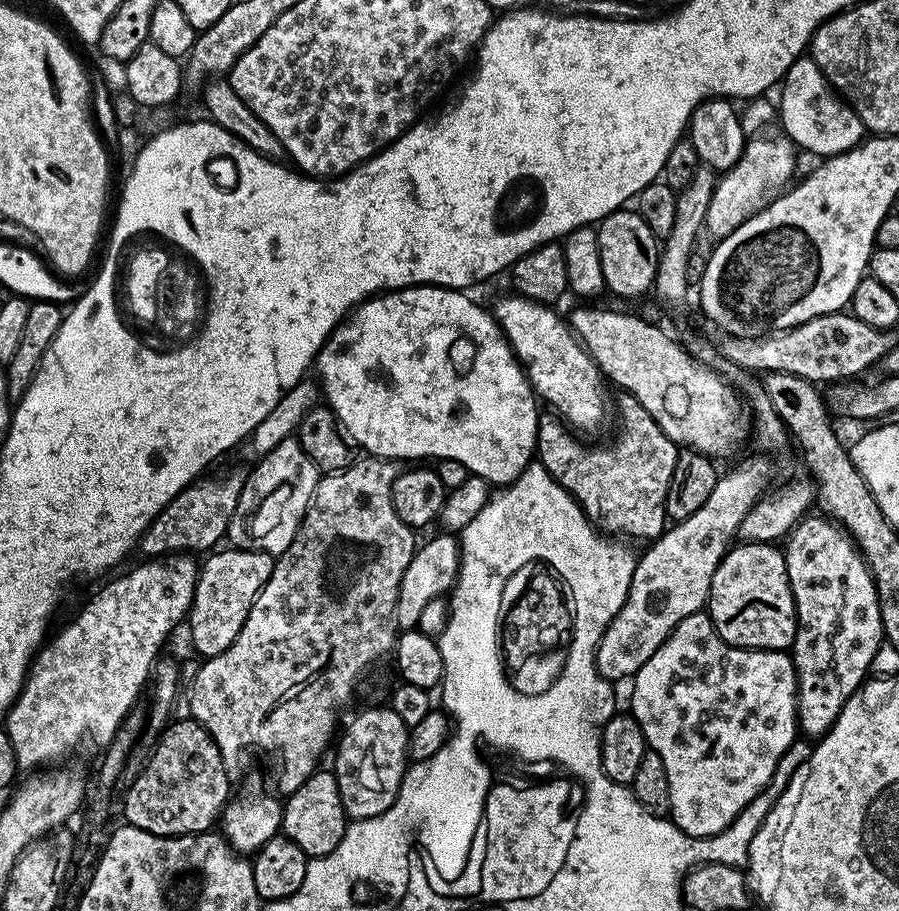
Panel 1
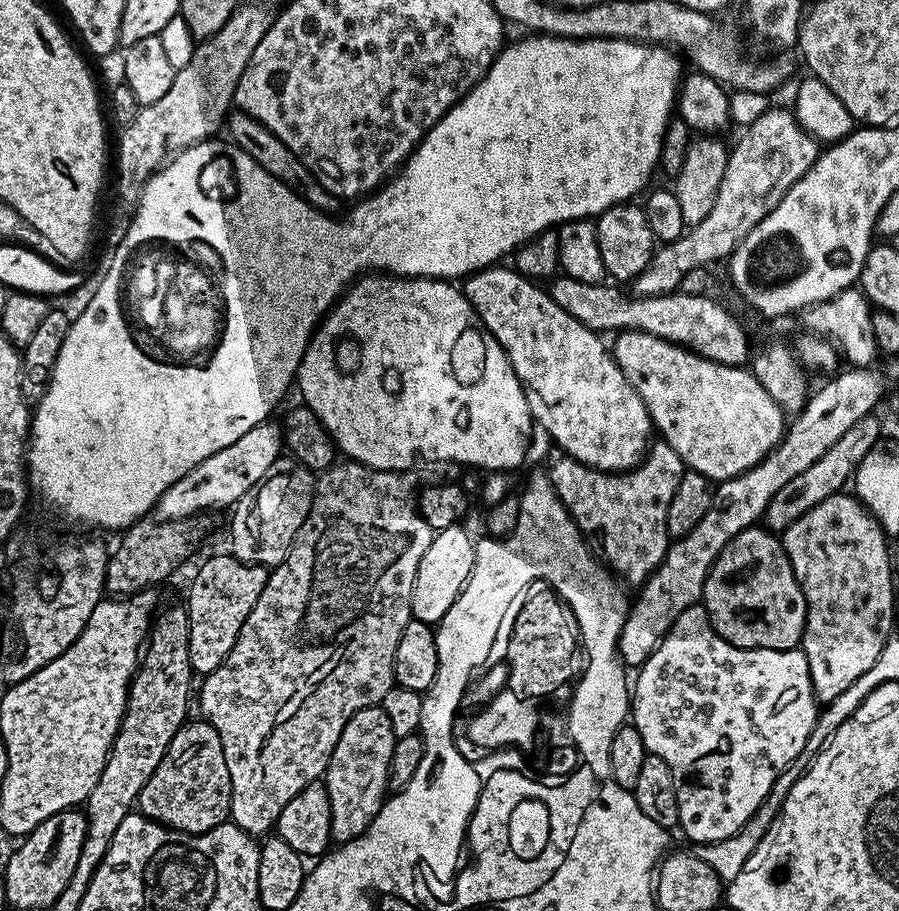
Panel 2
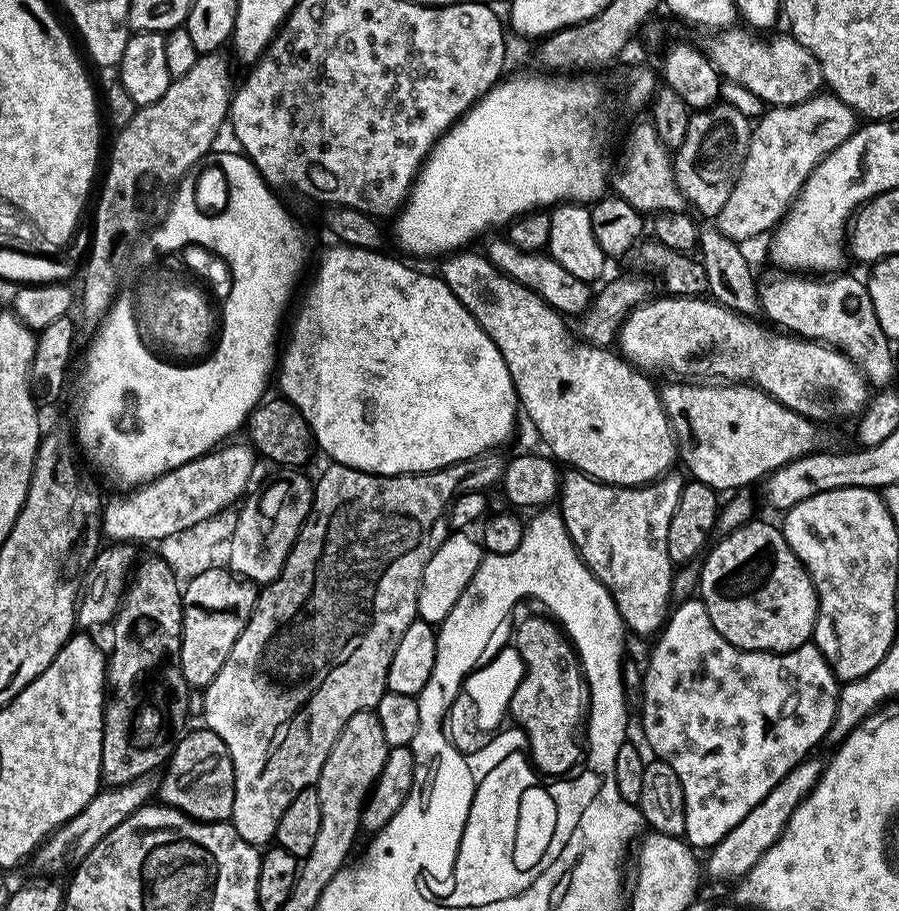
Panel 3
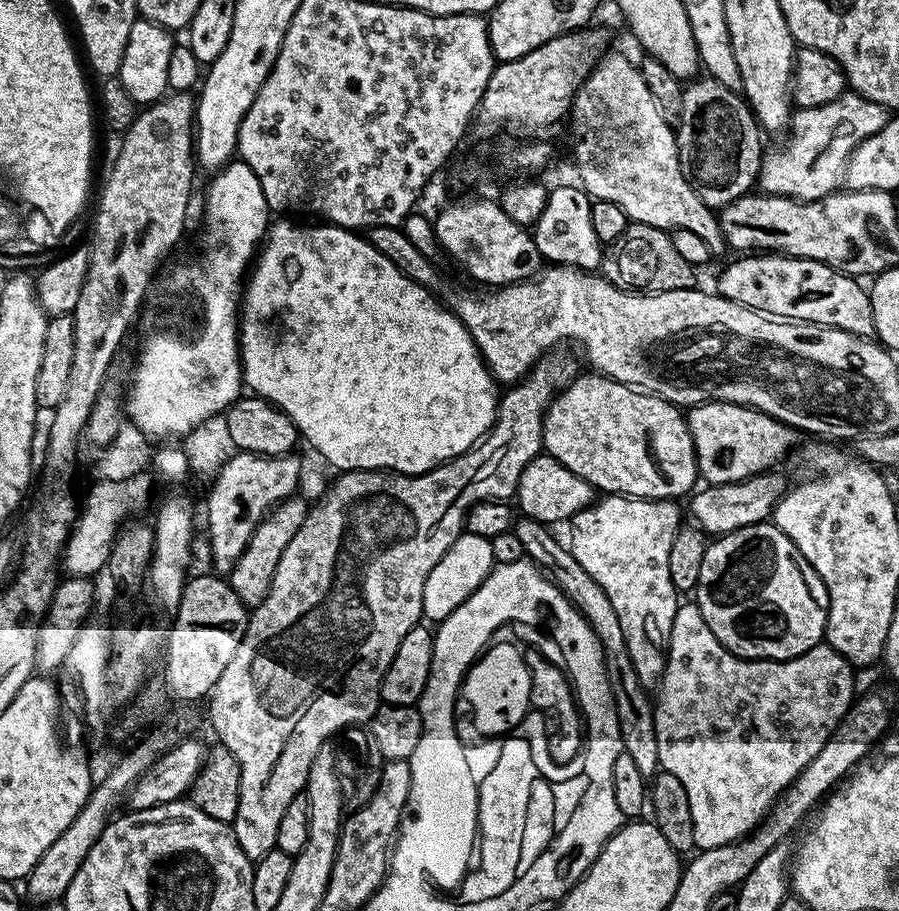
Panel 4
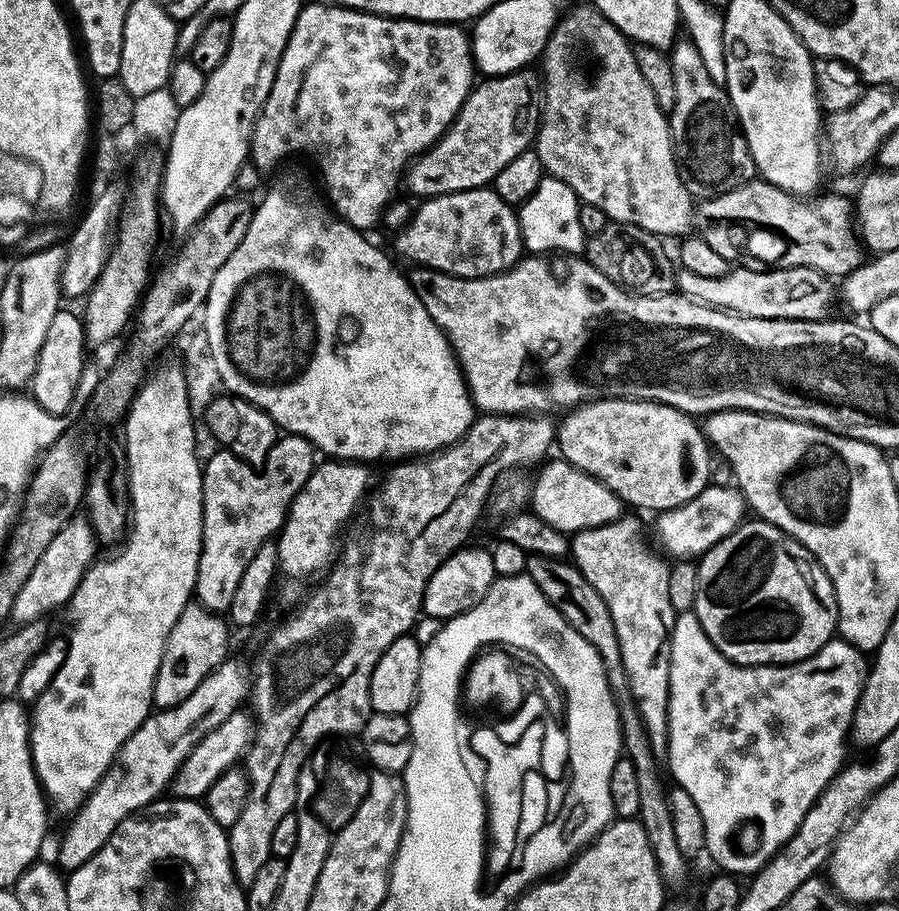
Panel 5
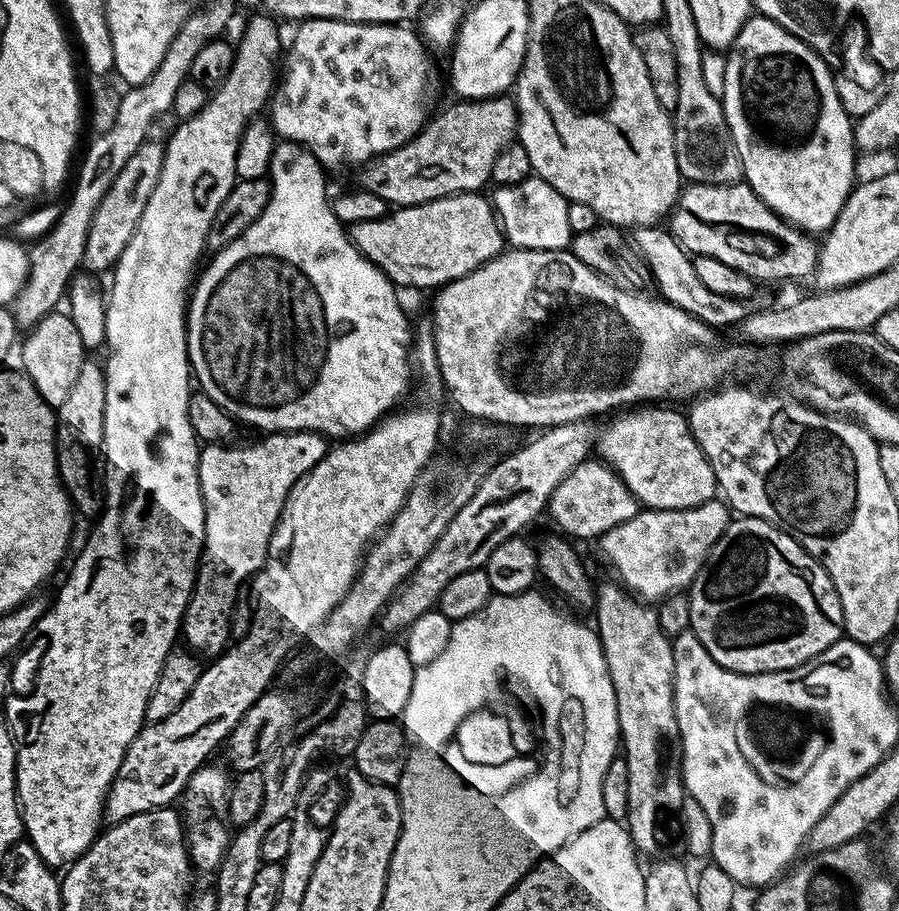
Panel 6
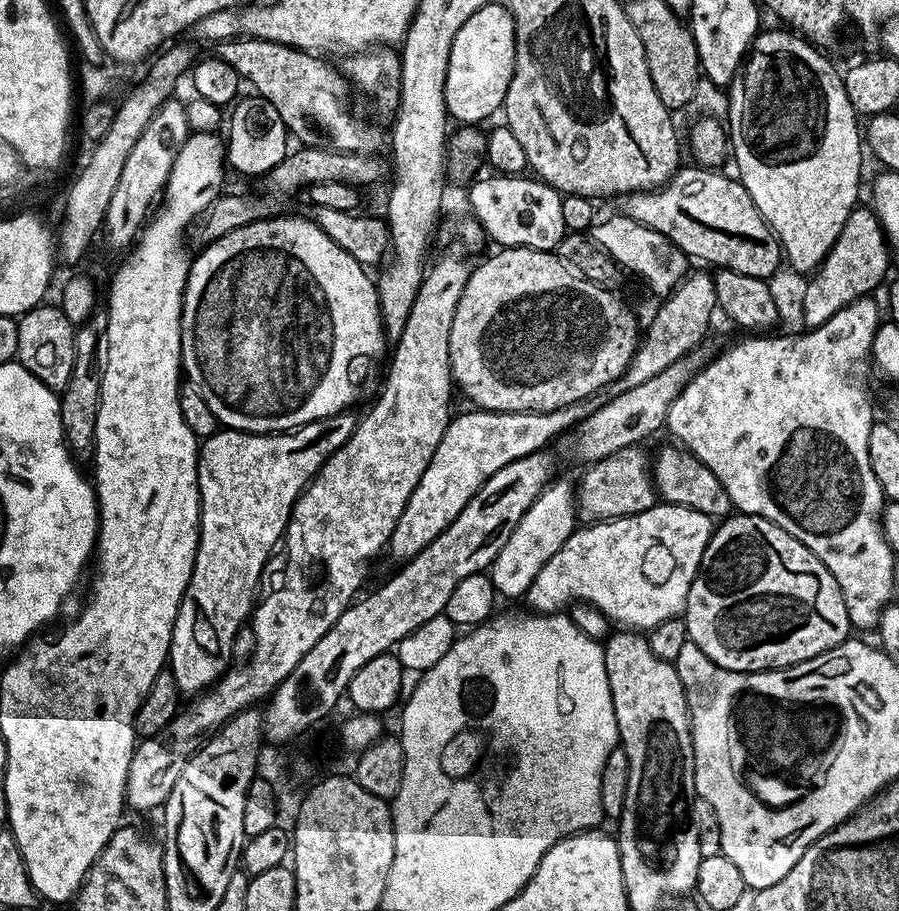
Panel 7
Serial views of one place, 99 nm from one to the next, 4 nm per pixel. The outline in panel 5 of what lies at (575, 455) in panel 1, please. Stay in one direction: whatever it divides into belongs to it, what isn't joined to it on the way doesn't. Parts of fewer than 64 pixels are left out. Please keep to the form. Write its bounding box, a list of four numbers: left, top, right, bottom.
[570,515,678,758]

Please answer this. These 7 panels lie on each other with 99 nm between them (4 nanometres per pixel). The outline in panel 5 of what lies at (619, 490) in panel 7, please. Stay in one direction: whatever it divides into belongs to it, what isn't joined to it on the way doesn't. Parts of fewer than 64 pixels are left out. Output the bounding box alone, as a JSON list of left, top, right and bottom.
[531,459,626,534]

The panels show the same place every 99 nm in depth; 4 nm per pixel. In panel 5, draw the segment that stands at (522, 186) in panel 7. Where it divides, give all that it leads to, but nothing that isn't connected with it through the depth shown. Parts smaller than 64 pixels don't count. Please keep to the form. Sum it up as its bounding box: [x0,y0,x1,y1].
[519,175,586,254]

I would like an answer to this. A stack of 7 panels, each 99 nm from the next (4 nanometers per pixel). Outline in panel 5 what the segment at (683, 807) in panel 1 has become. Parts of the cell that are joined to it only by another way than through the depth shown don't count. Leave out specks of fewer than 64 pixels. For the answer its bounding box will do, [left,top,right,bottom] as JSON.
[666,611,866,878]

